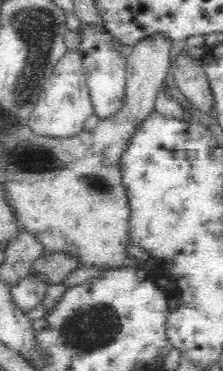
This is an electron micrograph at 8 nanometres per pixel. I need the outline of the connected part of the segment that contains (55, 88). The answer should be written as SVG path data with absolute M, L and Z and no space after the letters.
M68 50L46 77L38 101L29 115L29 124L34 133L62 138L72 137L84 131L84 122L93 114L85 77L80 53L77 50Z

